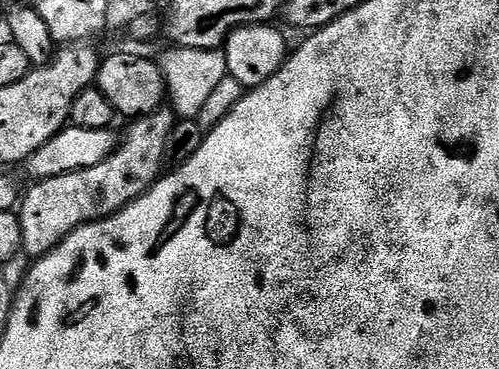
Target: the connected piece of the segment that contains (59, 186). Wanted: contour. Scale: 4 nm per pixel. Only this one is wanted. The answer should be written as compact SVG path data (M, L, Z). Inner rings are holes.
M169 106L158 108L150 116L138 116L130 123L133 125L126 130L125 136L123 132L109 160L104 160L99 166L91 166L91 170L34 183L33 189L24 193L19 204L24 255L32 258L46 256L77 228L93 220L114 216L148 192L162 175L167 138L174 123L174 111Z

